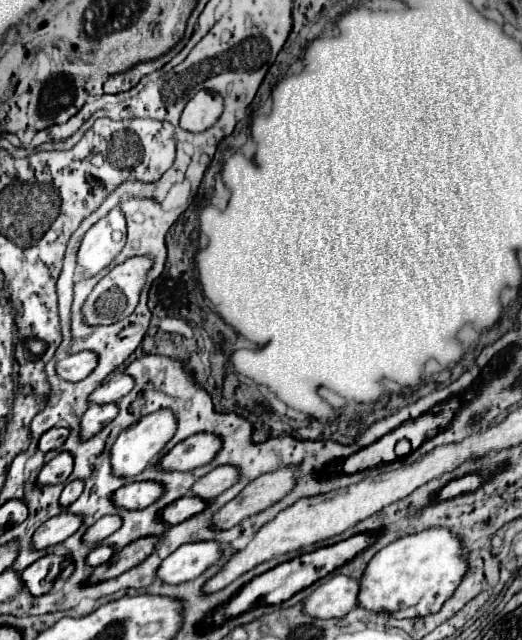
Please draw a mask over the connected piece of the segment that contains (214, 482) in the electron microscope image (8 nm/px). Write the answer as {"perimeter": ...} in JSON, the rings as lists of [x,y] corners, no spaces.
{"perimeter":[[[230,465],[216,467],[208,475],[200,477],[200,481],[196,481],[196,485],[192,485],[190,495],[200,497],[204,501],[212,501],[222,491],[226,491],[228,487],[232,487],[238,481],[238,477],[240,475],[238,475],[238,469],[236,467],[230,467]]]}

